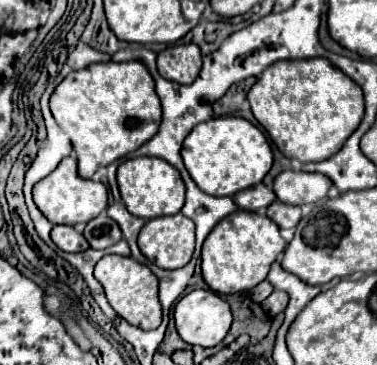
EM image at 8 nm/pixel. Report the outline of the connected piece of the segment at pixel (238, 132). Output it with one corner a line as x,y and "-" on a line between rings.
212,117
196,125
182,143
182,161
194,183
208,195
228,195
258,185
272,167
272,149
264,133
242,117

